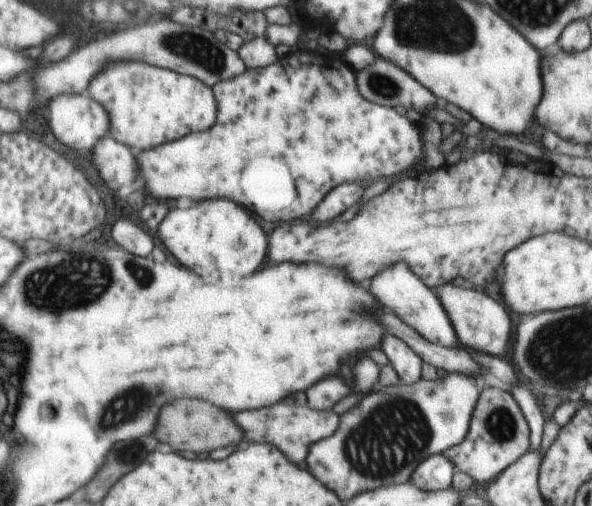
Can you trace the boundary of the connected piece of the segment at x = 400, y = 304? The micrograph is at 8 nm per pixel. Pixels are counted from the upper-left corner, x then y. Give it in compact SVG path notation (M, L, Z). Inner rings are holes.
M392 264L390 268L384 268L374 276L368 284L368 292L388 310L392 310L402 322L406 322L410 328L414 328L422 338L426 338L431 343L441 344L445 347L454 347L459 344L455 328L446 318L444 308L438 304L438 296L426 284L414 276L414 272L406 264Z

